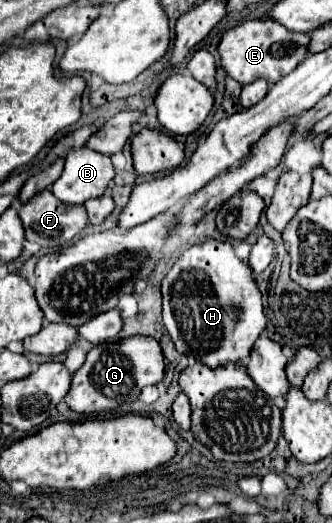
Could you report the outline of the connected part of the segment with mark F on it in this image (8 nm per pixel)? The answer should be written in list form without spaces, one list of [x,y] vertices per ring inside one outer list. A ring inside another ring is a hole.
[[[48,189],[38,193],[34,199],[30,199],[28,205],[22,205],[20,219],[26,229],[26,239],[38,243],[40,247],[48,247],[48,249],[56,249],[56,247],[66,245],[88,225],[86,209],[82,205],[66,205],[60,199],[56,199],[52,195],[52,191],[48,191]]]

